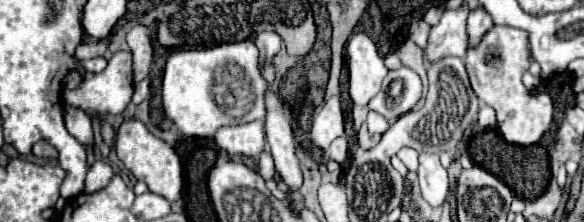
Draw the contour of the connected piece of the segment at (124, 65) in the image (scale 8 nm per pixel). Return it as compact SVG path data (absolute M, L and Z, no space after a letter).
M116 52L112 54L112 58L108 60L108 66L100 74L94 74L90 80L84 80L82 86L76 90L64 90L64 102L86 110L88 116L100 114L100 112L122 114L132 99L133 91L132 54L131 52Z

